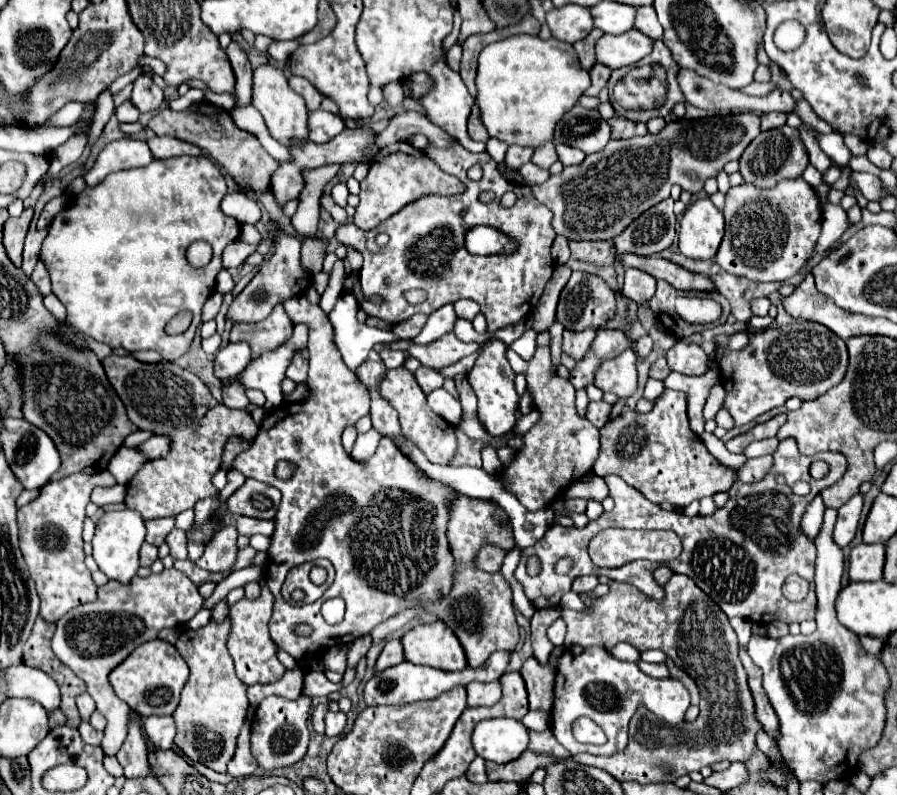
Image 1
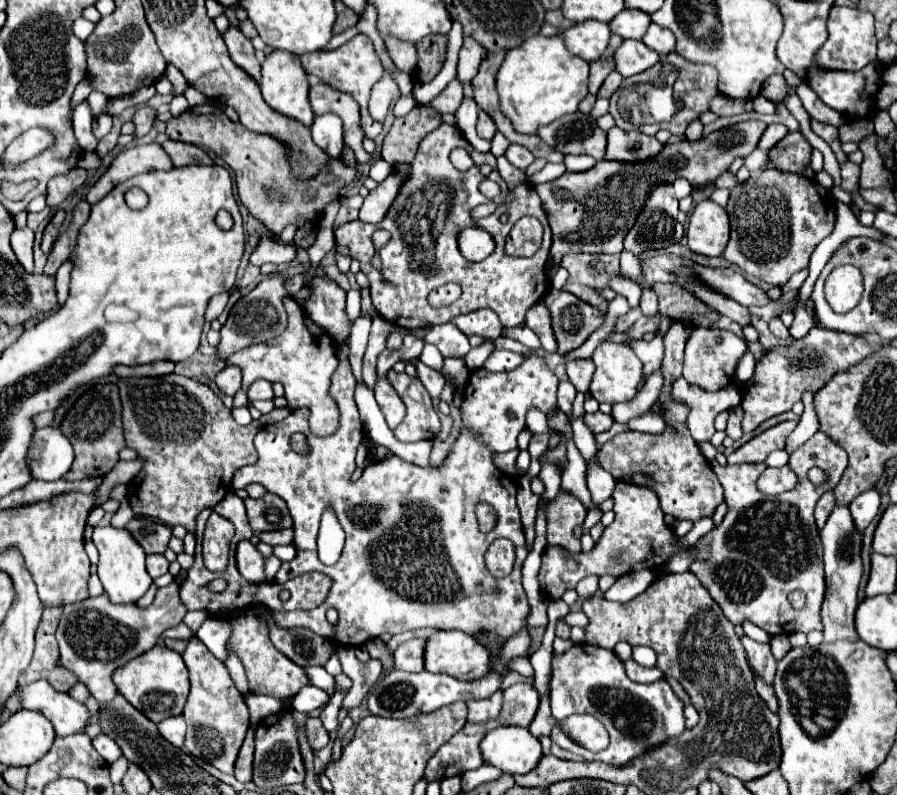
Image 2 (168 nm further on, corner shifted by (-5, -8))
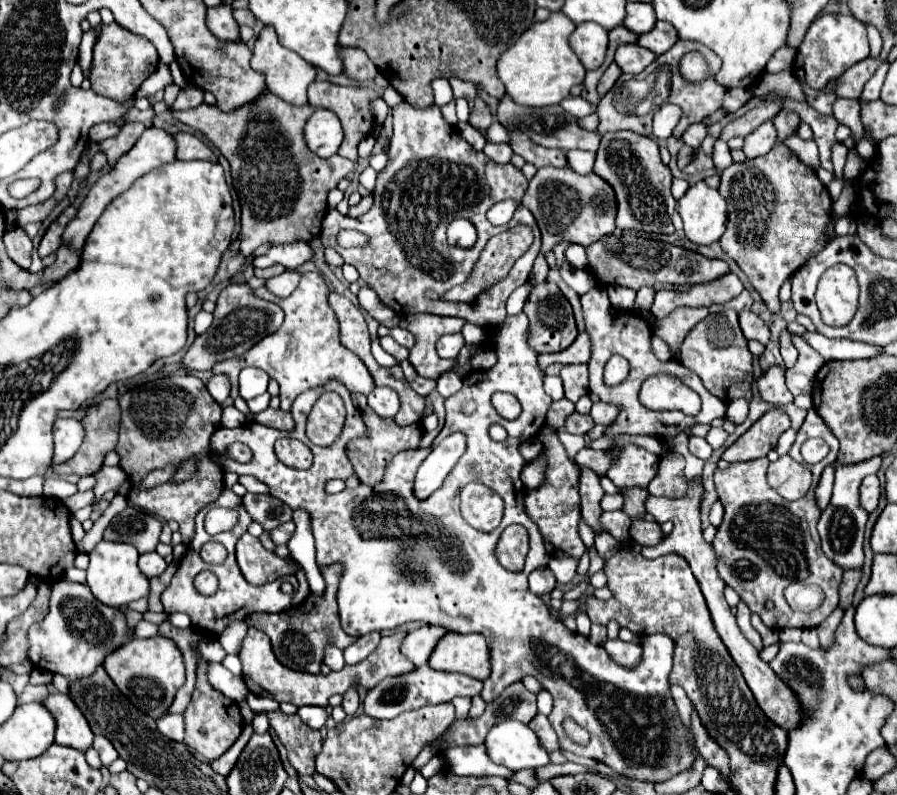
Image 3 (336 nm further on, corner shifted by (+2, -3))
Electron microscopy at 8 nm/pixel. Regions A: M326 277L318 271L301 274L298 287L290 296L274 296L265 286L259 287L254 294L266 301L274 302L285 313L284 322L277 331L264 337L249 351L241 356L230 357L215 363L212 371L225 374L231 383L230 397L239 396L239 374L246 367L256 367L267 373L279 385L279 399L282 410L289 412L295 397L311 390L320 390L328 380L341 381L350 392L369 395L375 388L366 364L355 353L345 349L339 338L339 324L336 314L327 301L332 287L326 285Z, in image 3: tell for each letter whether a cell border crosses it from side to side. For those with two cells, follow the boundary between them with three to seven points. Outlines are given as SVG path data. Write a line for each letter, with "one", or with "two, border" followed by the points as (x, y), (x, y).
A: one

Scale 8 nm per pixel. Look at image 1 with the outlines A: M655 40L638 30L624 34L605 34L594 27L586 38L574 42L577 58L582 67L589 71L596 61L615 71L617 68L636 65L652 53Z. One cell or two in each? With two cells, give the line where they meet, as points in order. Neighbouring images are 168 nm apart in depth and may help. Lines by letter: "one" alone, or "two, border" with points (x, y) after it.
A: two, border (604, 32), (594, 44), (596, 60)

